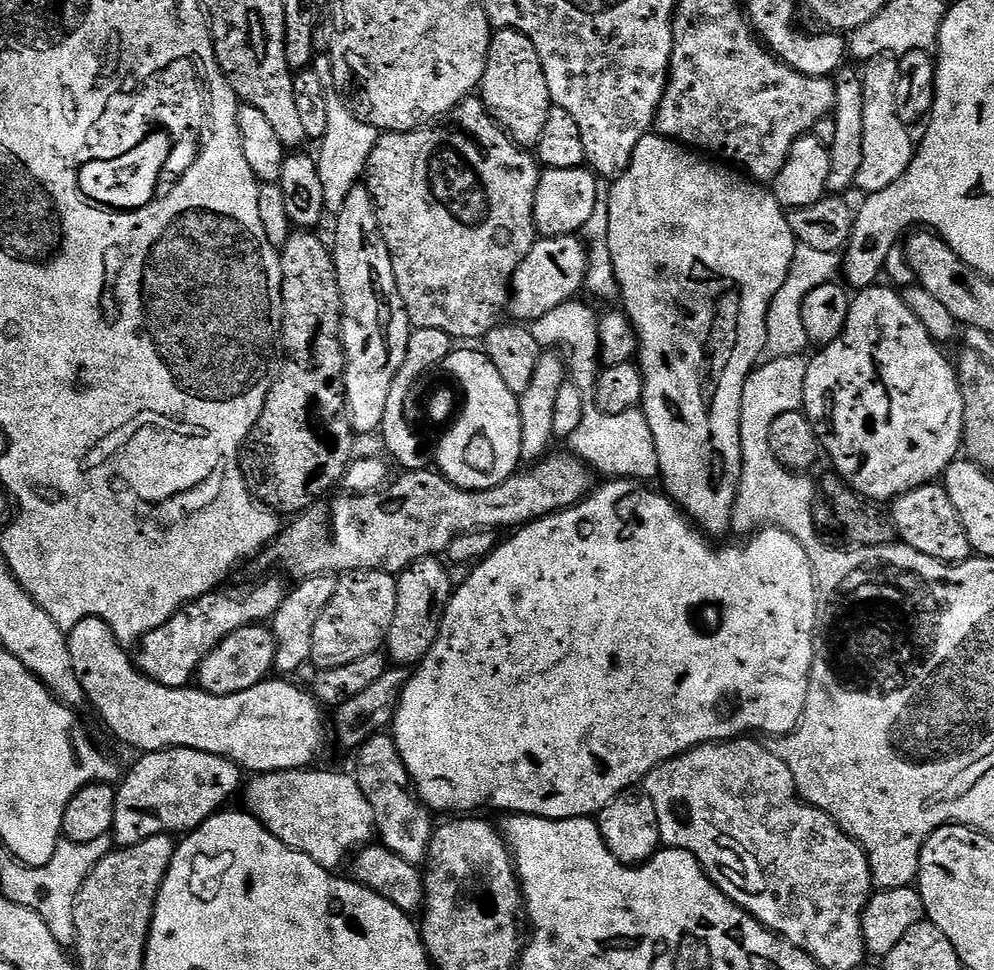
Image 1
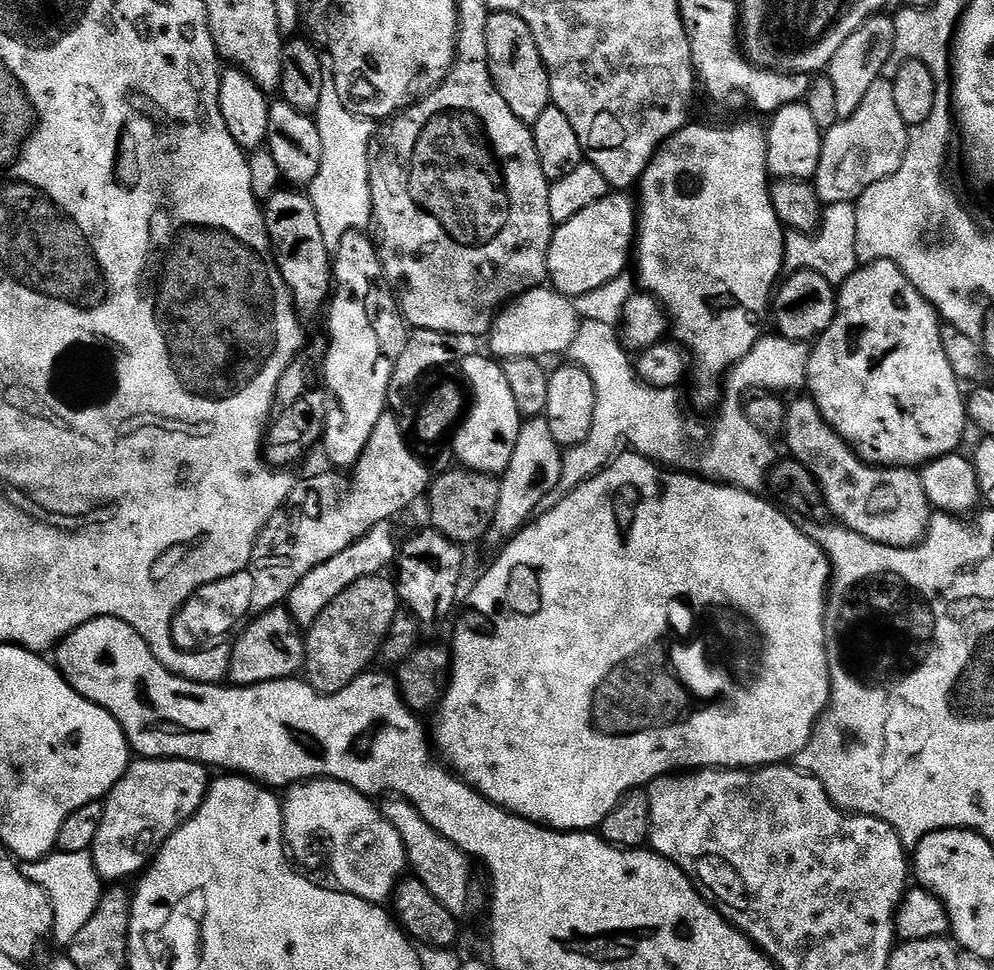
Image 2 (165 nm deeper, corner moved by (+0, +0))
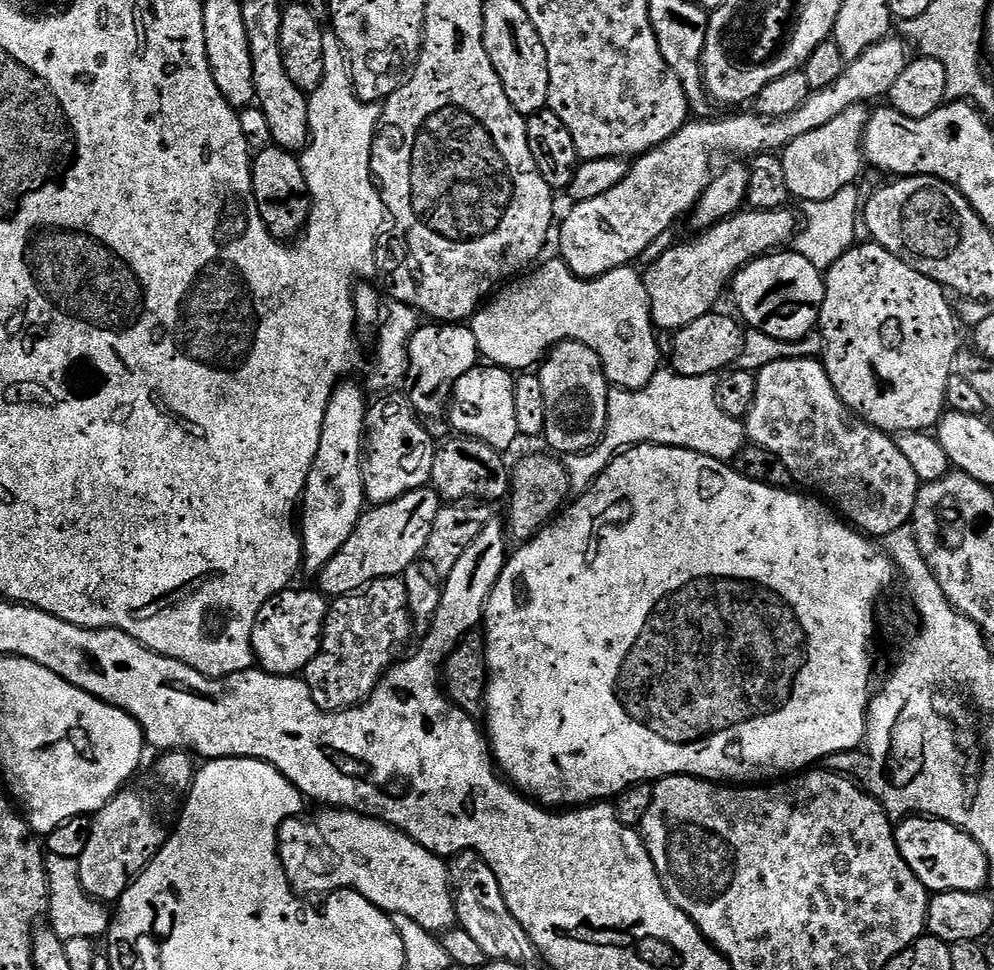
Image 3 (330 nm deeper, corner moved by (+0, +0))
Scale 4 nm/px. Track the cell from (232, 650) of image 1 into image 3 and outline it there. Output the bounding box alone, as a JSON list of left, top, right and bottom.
[252,586,330,676]

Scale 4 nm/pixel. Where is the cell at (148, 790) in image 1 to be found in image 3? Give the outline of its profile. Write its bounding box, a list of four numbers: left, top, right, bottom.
[80,790,166,902]

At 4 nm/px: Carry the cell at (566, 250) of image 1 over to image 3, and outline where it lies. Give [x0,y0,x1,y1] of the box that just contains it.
[559,38,910,280]

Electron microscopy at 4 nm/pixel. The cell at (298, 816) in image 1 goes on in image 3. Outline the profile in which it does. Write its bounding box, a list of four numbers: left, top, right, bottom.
[276,808,456,934]

